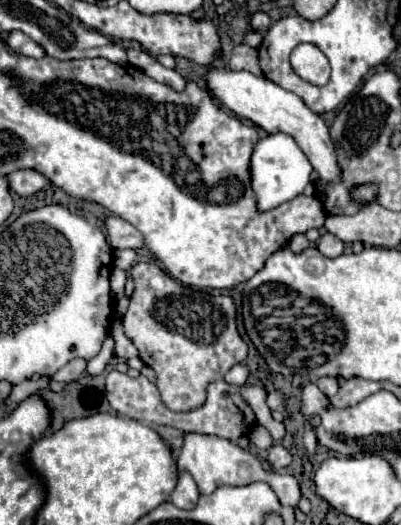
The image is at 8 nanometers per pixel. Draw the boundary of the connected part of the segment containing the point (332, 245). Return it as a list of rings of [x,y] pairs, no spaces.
[[[326,232],[326,234],[322,234],[322,236],[318,238],[316,248],[318,248],[326,258],[336,258],[336,256],[342,254],[342,250],[344,250],[344,242],[342,242],[340,238],[332,236],[330,232]]]

